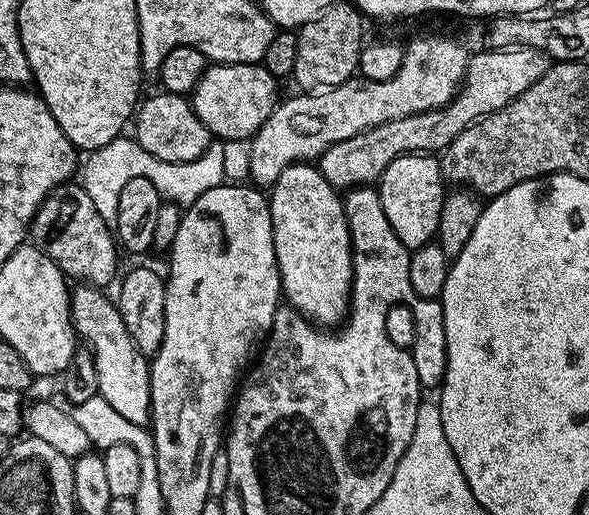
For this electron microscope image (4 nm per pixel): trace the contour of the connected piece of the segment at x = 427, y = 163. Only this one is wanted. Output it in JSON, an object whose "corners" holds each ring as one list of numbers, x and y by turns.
{"corners":[[432,153,400,154,381,173,379,193,383,212,387,212,387,220,391,220,391,228,395,228,395,236,410,251,420,246,428,246,436,239,439,228,439,212,443,212,443,204,447,193,443,181,441,163]]}

